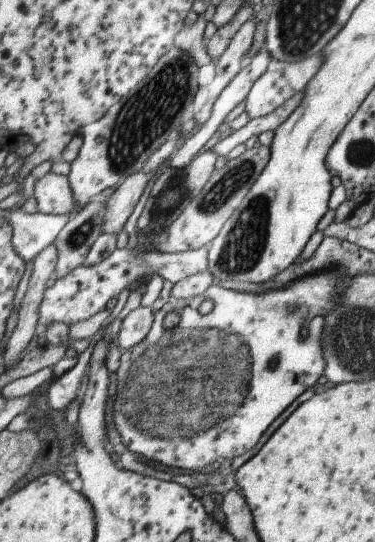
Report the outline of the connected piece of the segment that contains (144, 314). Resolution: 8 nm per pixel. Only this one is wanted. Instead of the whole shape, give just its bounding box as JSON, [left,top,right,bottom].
[117,306,154,351]

